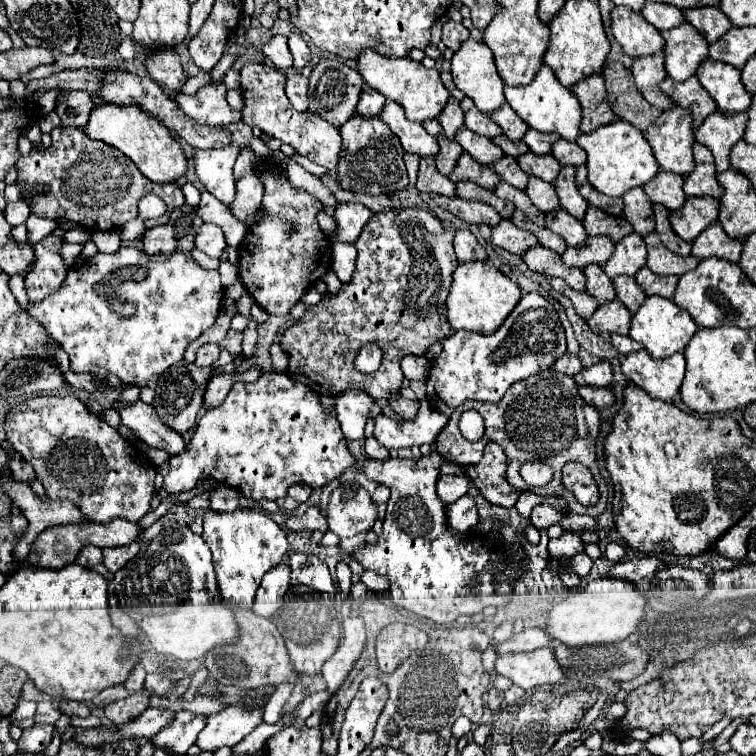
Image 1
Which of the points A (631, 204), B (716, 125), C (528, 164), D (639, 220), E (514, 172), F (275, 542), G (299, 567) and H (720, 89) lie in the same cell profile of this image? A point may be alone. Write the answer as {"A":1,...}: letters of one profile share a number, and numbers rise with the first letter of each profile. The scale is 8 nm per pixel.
{"A":1,"B":2,"C":3,"D":1,"E":4,"F":5,"G":6,"H":7}

